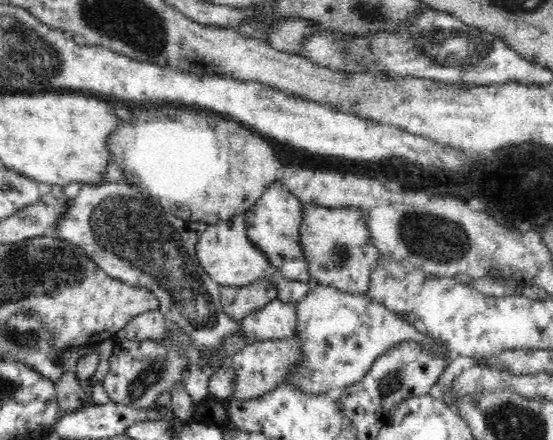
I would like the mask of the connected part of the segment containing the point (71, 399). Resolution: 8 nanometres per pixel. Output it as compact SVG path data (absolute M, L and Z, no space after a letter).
M70 348L64 355L65 375L55 383L59 417L76 409L84 408L91 396L86 393L82 381L77 378L77 361L79 355Z

